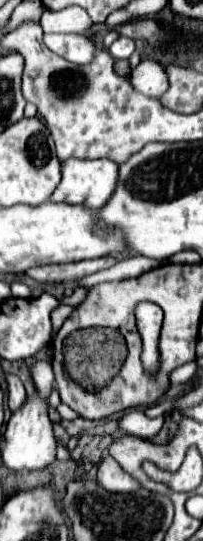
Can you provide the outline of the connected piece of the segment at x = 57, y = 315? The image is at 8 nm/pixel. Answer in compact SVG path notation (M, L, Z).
M59 305L59 307L55 307L55 313L51 313L51 321L53 321L53 335L51 337L55 337L55 333L61 329L63 321L71 315L71 311L73 311L71 305Z

